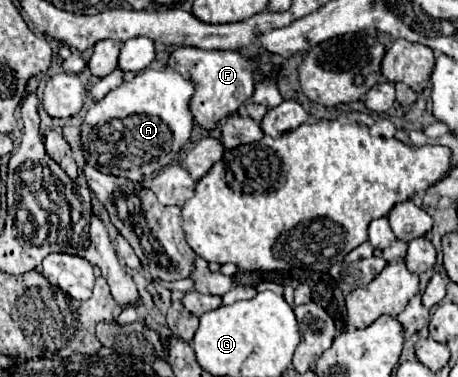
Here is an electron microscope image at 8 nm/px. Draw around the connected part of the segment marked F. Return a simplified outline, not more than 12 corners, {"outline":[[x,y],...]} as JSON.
{"outline":[[178,46],[168,64],[194,82],[194,122],[212,130],[254,94],[236,50]]}

